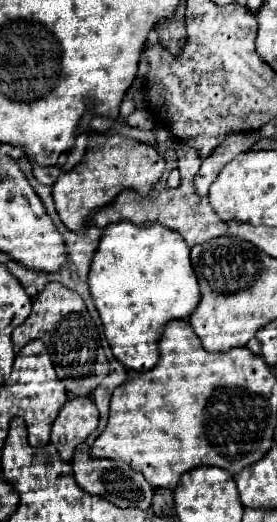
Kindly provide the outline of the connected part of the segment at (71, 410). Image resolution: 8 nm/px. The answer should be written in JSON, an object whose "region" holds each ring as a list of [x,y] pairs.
{"region":[[[71,398],[59,412],[53,430],[51,444],[57,448],[57,454],[65,460],[73,460],[73,452],[79,442],[95,432],[99,426],[99,410],[91,398]]]}

